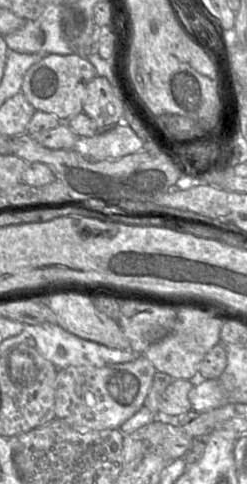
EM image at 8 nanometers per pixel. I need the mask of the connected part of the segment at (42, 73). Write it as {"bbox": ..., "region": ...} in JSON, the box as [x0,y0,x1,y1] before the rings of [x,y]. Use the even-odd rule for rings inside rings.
{"bbox":[21,54,96,122],"region":[[[47,54],[27,70],[21,91],[36,111],[52,114],[61,122],[68,121],[83,112],[87,85],[96,76],[96,69],[86,56]]]}

